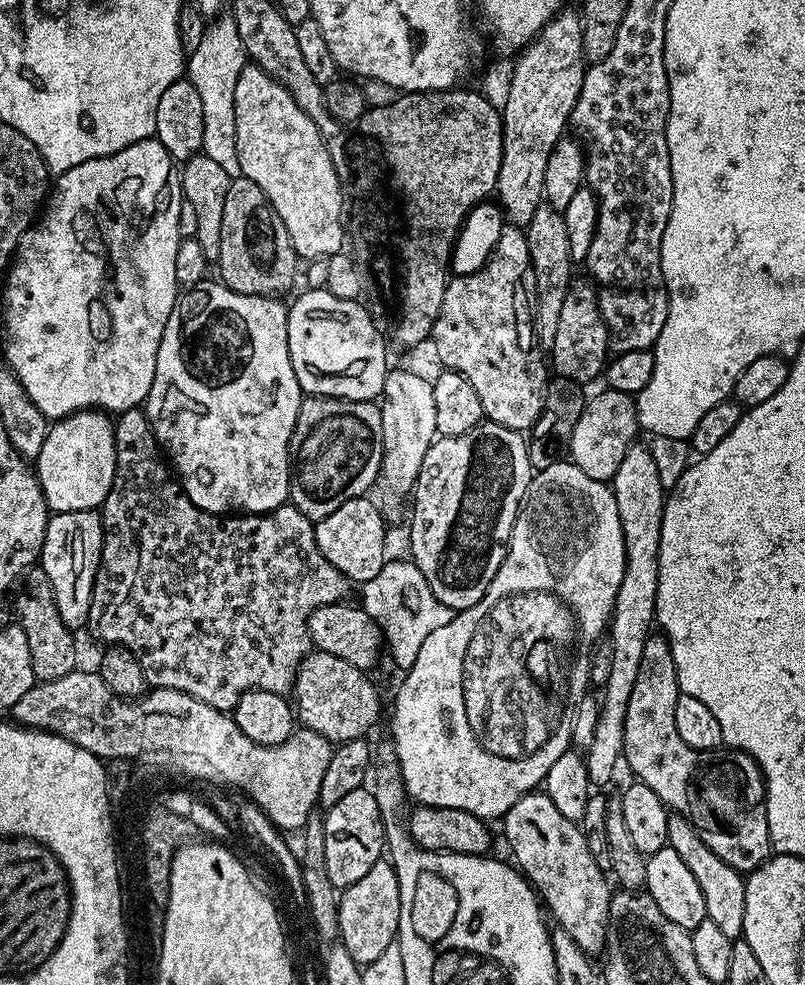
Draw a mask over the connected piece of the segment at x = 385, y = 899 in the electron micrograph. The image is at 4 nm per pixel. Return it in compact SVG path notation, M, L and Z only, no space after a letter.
M382 858L370 866L363 878L358 878L339 893L337 906L339 943L350 950L350 958L361 966L374 962L386 951L386 946L396 943L398 918L400 917L400 887L393 861Z

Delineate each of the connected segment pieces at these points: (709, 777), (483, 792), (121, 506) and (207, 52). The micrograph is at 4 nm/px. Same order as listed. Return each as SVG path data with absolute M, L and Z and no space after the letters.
M663 634L649 635L645 648L642 650L642 666L638 670L638 679L634 681L634 691L630 693L630 702L626 706L626 722L624 723L624 755L623 763L628 763L628 768L633 772L635 779L639 783L650 786L650 790L654 790L654 794L658 794L658 798L662 798L662 802L672 812L681 812L687 820L698 830L698 834L702 838L702 842L706 842L706 846L710 846L710 850L714 850L714 854L718 854L718 858L722 858L722 862L726 862L730 866L734 866L737 872L747 874L753 872L755 868L767 862L773 855L772 843L770 842L770 830L768 829L768 819L766 818L766 806L764 805L764 774L760 770L760 765L756 763L754 757L749 756L746 752L739 750L713 750L703 752L702 750L694 750L690 746L686 746L686 742L682 742L682 737L678 734L678 726L674 726L674 706L678 702L681 691L678 686L678 670L674 666L674 654L668 645L668 637Z
M567 459L559 460L557 464L551 464L550 466L539 469L539 471L533 475L532 485L528 488L528 495L524 497L524 502L520 505L520 512L516 516L516 521L514 522L514 530L508 539L508 549L502 558L502 566L498 566L498 574L494 574L490 586L486 590L486 594L474 606L457 611L451 622L447 623L446 626L439 627L438 630L434 631L434 634L427 636L426 642L423 642L417 658L415 658L413 664L403 673L404 681L401 682L400 689L396 692L396 710L392 714L392 737L390 737L390 743L395 748L398 762L401 764L401 774L404 779L407 795L411 797L413 801L416 799L418 802L417 805L425 808L457 808L458 810L466 810L467 812L474 813L475 816L479 816L480 819L485 822L492 822L495 816L497 819L507 814L510 808L518 802L518 798L522 798L530 791L539 789L541 785L545 783L547 771L550 770L550 766L554 765L554 762L557 761L559 757L563 756L564 752L567 751L572 744L574 702L583 699L590 688L589 669L584 666L580 669L576 669L576 616L578 619L585 620L585 622L588 623L590 631L600 632L603 628L605 631L605 629L609 627L612 619L612 607L618 598L618 588L622 586L622 574L625 570L626 546L624 545L624 535L622 534L622 518L618 518L618 502L614 502L614 494L612 493L611 487L609 487L605 481L590 478L590 474L582 474L582 470L578 470L578 466L569 462Z
M143 407L131 408L125 412L119 413L114 420L114 446L116 447L116 465L114 466L114 482L110 486L110 494L106 494L102 505L102 519L104 521L104 545L102 546L102 554L100 555L100 565L96 571L94 578L94 590L90 598L90 612L88 614L87 627L92 628L92 632L103 643L108 646L123 646L131 650L134 658L138 658L138 666L142 666L142 674L148 680L152 688L169 688L170 690L182 690L186 694L190 694L194 698L198 698L202 702L206 702L210 706L214 706L219 712L231 713L237 702L240 700L242 693L248 691L249 688L261 688L262 690L270 690L270 694L278 694L279 696L288 696L293 691L296 682L296 672L300 668L301 662L308 657L308 653L313 651L314 645L310 634L308 633L308 619L310 614L314 614L314 610L318 610L324 604L338 604L345 599L344 596L350 588L350 581L346 579L334 566L330 566L330 562L326 562L326 558L322 554L322 550L318 550L318 542L316 541L316 525L309 516L302 514L302 510L298 510L295 504L289 502L280 508L275 508L272 512L258 512L255 514L217 514L215 512L203 512L198 506L194 506L194 502L190 502L190 498L181 488L179 479L170 471L169 465L162 459L162 449L156 442L156 436L152 433L152 427L147 416L144 415Z
M221 14L205 27L198 50L194 50L186 60L186 78L202 98L203 155L218 162L218 166L233 178L240 175L238 138L234 130L234 86L238 86L238 76L249 60L231 14Z

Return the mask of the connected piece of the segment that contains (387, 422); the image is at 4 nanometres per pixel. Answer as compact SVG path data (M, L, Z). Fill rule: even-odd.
M393 367L383 383L378 407L382 414L384 446L380 478L392 495L407 497L415 489L426 450L438 436L432 380L416 372Z

